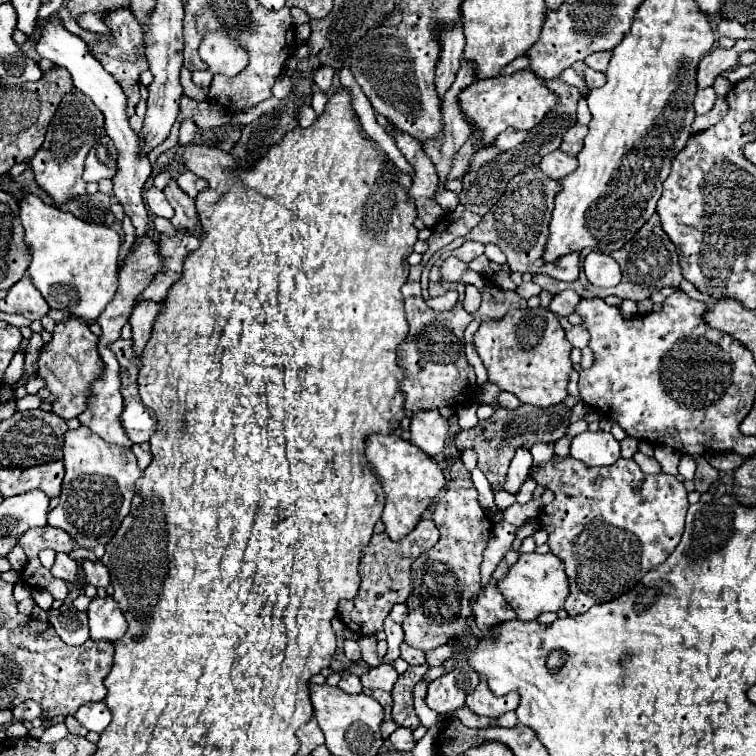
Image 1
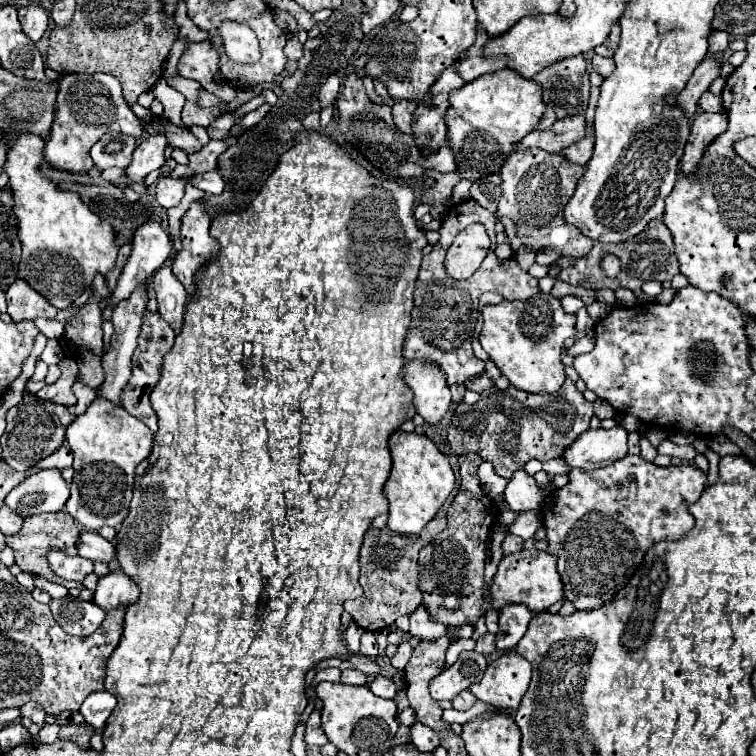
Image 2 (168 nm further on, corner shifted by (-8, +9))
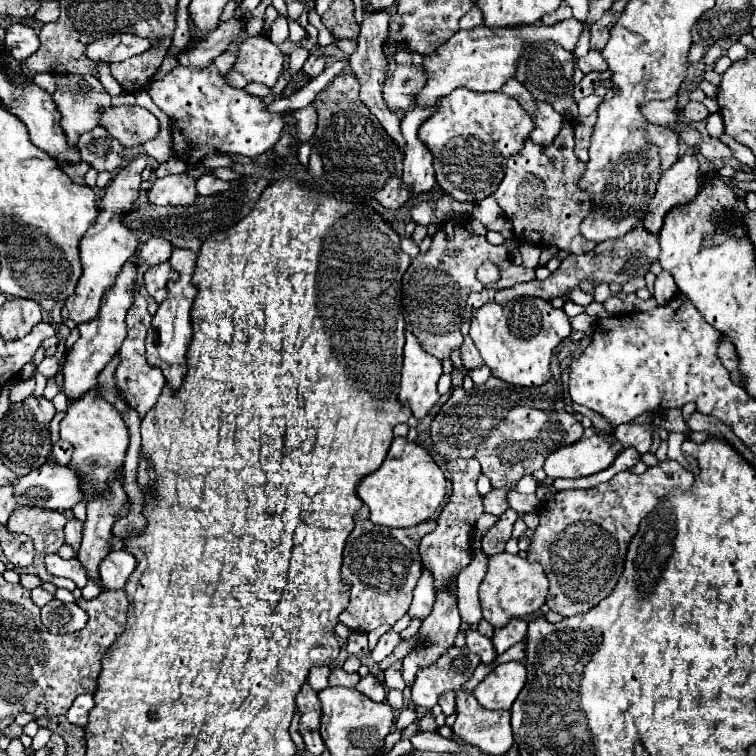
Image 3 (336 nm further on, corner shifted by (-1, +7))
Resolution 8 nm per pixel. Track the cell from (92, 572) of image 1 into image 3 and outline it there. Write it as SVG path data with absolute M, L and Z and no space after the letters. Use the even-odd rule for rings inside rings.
M69 519L67 525L65 525L65 543L69 543L73 549L79 549L81 531L83 531L83 521Z

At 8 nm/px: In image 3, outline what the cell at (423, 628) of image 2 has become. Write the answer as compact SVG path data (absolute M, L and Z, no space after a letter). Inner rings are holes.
M423 571L423 575L421 575L421 579L413 591L413 603L409 607L409 613L413 617L425 619L433 609L433 601L435 601L433 575L431 575L431 571Z

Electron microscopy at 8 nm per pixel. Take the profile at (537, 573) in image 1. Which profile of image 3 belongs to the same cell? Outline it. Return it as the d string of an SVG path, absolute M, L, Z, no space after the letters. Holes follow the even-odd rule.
M499 553L489 557L489 571L479 587L479 599L483 607L483 619L487 619L495 629L505 627L511 619L523 619L545 603L547 597L547 577L539 563L529 563L527 559L511 553Z

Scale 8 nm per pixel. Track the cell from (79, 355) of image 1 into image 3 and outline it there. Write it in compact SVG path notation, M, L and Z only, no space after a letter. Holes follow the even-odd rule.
M135 157L133 163L129 163L125 169L121 169L115 175L111 185L105 189L105 195L99 205L101 211L99 211L93 227L89 227L89 231L83 235L83 239L79 243L79 257L81 257L83 275L77 283L77 291L65 301L65 307L69 309L69 319L73 319L77 325L95 319L95 315L99 313L99 305L101 305L101 297L103 297L105 289L115 283L115 277L121 271L123 263L127 263L137 251L139 241L137 241L135 233L129 231L121 223L121 215L125 215L125 211L133 209L133 203L139 197L141 171L145 167L147 167L147 157Z

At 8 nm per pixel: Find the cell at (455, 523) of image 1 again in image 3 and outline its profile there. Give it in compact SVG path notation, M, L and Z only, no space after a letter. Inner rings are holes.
M455 459L447 463L449 479L451 479L451 497L447 505L441 509L437 517L437 529L423 537L419 545L423 567L427 567L435 577L435 589L445 587L449 581L453 581L455 575L471 561L471 541L469 535L475 527L477 517L483 513L483 497L477 491L477 477L481 475L477 459Z

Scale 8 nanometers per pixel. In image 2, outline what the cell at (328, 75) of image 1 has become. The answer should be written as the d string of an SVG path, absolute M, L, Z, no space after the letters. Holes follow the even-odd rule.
M334 73L334 75L330 75L330 77L326 79L326 83L324 83L322 89L320 89L320 103L322 103L322 107L334 103L334 99L336 99L336 95L338 95L338 87L340 87L340 79L338 79L338 75Z

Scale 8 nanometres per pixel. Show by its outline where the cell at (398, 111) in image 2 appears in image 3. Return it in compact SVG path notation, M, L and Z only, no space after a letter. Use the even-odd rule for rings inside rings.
M395 65L383 87L383 97L389 107L407 109L413 105L415 93L425 85L425 75L415 65Z

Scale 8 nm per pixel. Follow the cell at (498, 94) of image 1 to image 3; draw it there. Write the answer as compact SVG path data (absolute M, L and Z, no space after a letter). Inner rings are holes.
M455 89L437 101L437 111L421 125L419 139L429 147L435 165L435 177L443 193L457 201L479 203L497 191L509 155L521 151L533 129L529 113L505 93L475 93Z

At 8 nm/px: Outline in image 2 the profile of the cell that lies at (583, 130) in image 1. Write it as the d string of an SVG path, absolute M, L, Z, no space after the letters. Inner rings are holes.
M584 115L564 117L562 121L556 121L550 129L528 133L522 141L518 141L518 145L514 145L514 151L538 145L540 149L546 149L550 153L560 153L564 147L584 139L584 133L586 133Z

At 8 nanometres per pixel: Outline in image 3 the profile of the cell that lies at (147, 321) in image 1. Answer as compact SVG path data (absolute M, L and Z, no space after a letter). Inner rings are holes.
M165 261L165 263L159 263L159 265L153 265L153 267L149 267L147 271L145 271L145 275L143 275L143 279L145 279L145 289L147 289L147 293L157 301L157 303L161 303L163 301L163 293L165 293L165 285L169 283L169 281L175 281L179 275L177 275L177 271L169 265L169 261Z

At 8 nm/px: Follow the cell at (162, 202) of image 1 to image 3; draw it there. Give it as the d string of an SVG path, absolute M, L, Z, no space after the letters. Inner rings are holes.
M187 173L179 175L167 175L163 179L157 179L149 191L149 203L153 205L193 205L197 199L197 189L195 189L195 179L189 177Z

